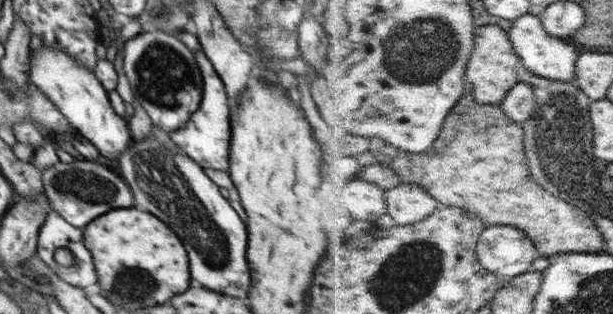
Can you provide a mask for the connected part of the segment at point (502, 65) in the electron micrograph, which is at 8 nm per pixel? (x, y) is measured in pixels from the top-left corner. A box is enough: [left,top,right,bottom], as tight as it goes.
[468,22,521,104]

